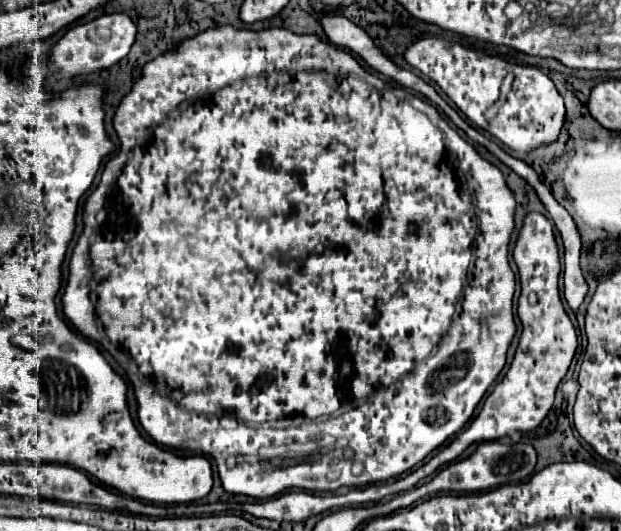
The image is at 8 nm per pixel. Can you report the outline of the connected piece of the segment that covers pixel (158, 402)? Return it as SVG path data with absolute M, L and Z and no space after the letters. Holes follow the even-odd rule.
M223 25L223 27L205 29L205 31L197 33L195 37L183 39L179 49L175 49L173 53L163 53L163 55L155 57L153 61L145 63L143 69L141 69L141 77L133 83L133 89L129 91L129 95L125 95L119 101L119 107L117 107L117 111L113 115L113 127L115 127L115 133L119 137L119 149L117 149L117 155L111 157L105 163L105 169L103 169L105 171L103 174L109 175L111 180L110 183L107 183L108 177L102 177L97 189L89 195L84 204L83 221L85 226L81 237L79 237L74 247L71 261L69 261L69 281L67 281L65 293L61 297L61 303L63 303L65 317L85 337L91 337L93 341L101 343L103 349L107 353L111 353L113 359L119 365L125 367L127 379L131 381L133 391L135 391L139 423L141 423L141 427L147 431L147 435L155 443L171 447L171 449L197 451L197 453L211 455L217 461L217 471L219 471L219 477L221 477L221 483L223 483L225 491L229 491L229 493L243 493L243 495L249 495L249 497L263 499L263 497L273 497L273 495L289 491L289 489L334 492L337 487L343 487L343 485L347 485L347 487L361 487L361 485L381 483L385 479L391 479L391 477L397 477L397 475L409 471L411 467L421 463L433 449L437 449L443 441L447 441L451 435L455 435L455 433L459 433L463 429L463 425L471 419L477 403L483 399L485 391L491 387L491 383L501 373L501 369L505 365L505 355L507 355L509 343L511 343L511 339L515 337L515 331L517 331L515 321L513 321L515 275L513 275L513 271L509 267L509 241L511 241L511 231L513 231L515 199L513 199L511 191L507 189L501 171L485 160L477 152L476 148L463 139L446 120L443 121L441 113L433 105L421 101L417 95L407 93L403 87L395 87L391 83L381 81L377 75L367 71L351 53L345 53L345 51L337 49L335 45L325 43L319 35L297 35L297 33L291 33L289 29L283 29L283 27L249 31L249 29L233 29L229 25ZM315 63L321 63L323 69L315 69L317 67ZM110 185L115 185L115 191L113 191L113 195L109 195L109 201L106 201ZM95 213L97 213L97 223L99 225L97 225L97 229L94 231L93 219L91 217L95 217ZM91 279L95 279L95 283L97 283L95 285L97 305L93 305L91 299L89 299L89 281ZM177 391L181 393L181 399L171 399L171 395L177 395ZM347 403L357 403L357 405L351 407L349 411L337 415L337 417L331 417L325 423L311 425L311 431L307 431L305 435L297 433L297 431L291 431L291 429L273 427L273 421L275 423L283 421L287 417L287 413L301 413L301 415L305 415L309 419L317 419L321 415L335 413L337 409L341 409ZM261 445L273 445L273 457L269 457L269 459L261 457L259 459L259 447ZM355 459L359 459L363 463L363 473L361 475L353 475L351 473L351 463Z

